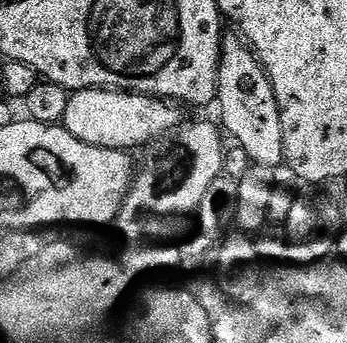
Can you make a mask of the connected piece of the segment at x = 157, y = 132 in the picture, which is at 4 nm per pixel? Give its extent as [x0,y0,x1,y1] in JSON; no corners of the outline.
[61,89,183,151]

